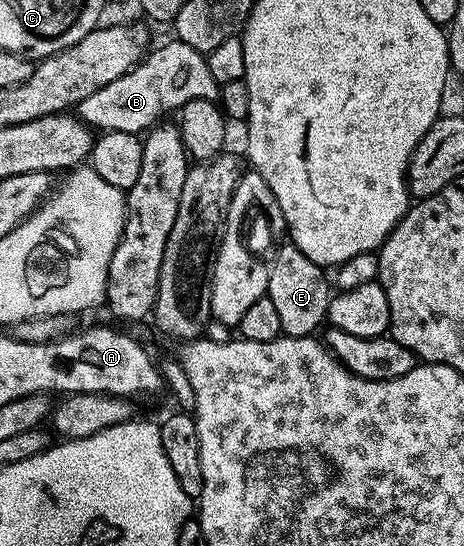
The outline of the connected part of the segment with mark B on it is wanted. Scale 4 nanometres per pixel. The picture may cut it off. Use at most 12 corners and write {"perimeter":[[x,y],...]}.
{"perimeter":[[176,38],[83,98],[101,132],[141,134],[220,101],[208,59]]}

